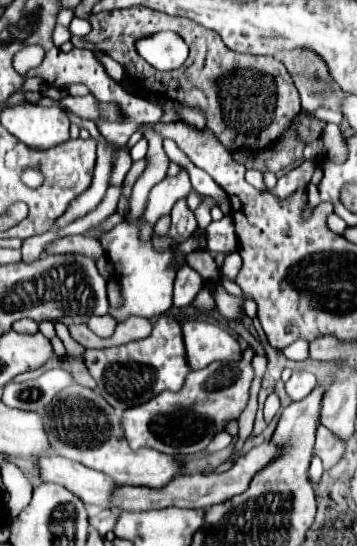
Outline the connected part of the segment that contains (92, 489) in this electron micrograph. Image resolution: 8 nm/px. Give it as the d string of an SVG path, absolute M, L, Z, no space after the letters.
M46 455L38 459L42 481L52 481L76 497L80 497L86 505L96 505L100 509L114 509L112 507L112 493L116 491L116 483L108 479L108 475L100 471L92 471L82 463L70 461L58 455Z

